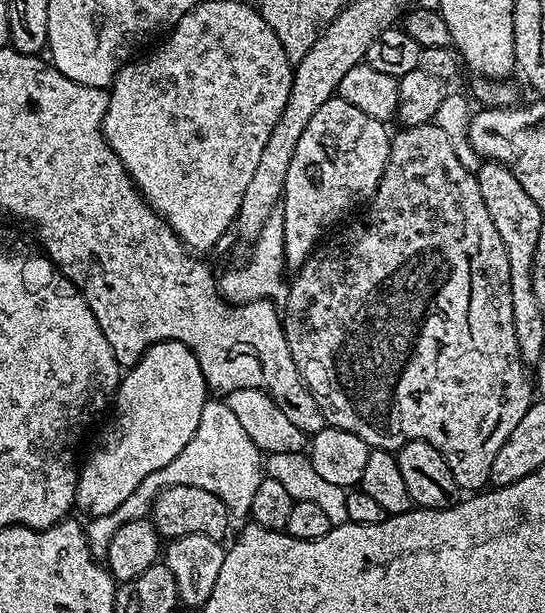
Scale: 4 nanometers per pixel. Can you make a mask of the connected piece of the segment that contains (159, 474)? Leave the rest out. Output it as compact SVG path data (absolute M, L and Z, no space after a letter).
M209 399L203 407L203 415L199 415L199 427L195 427L195 435L167 463L167 467L159 467L159 471L151 471L131 496L111 513L90 518L85 525L85 534L88 535L88 546L91 547L93 557L104 560L109 554L109 547L115 537L115 532L123 527L127 520L128 509L133 517L148 518L150 516L153 500L167 487L203 487L203 491L211 491L211 495L219 495L229 509L230 518L248 518L251 514L251 503L255 503L255 491L259 491L259 483L263 476L263 454L251 438L247 430L239 424L235 411L231 411L228 400Z

